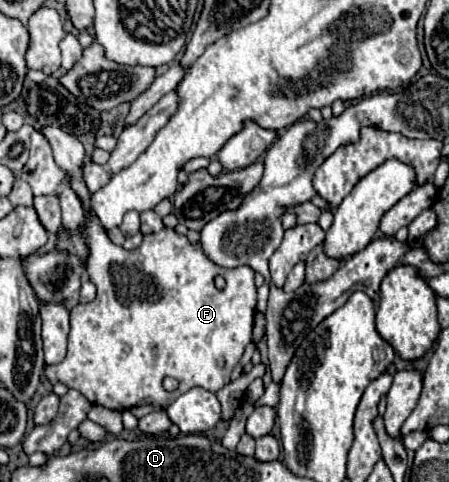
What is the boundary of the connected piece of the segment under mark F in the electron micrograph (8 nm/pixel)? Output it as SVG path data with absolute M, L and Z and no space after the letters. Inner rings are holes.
M51 126L51 128L45 128L45 130L41 130L41 132L47 136L47 140L49 140L51 148L53 148L55 162L59 164L59 168L61 168L65 174L71 172L71 176L75 176L75 180L71 180L69 186L73 188L73 192L79 196L79 200L81 200L83 206L85 206L83 236L85 236L85 240L87 240L87 248L89 248L87 274L89 274L91 282L97 286L97 296L95 296L93 302L89 302L89 304L77 304L77 306L73 308L73 312L71 312L71 332L69 332L69 350L67 350L67 356L65 356L65 360L63 360L61 364L57 364L57 366L47 366L47 368L45 368L45 376L47 376L47 380L49 380L51 384L63 382L63 384L69 386L69 388L79 390L79 392L81 392L91 404L99 404L99 406L105 406L105 408L111 408L111 410L119 410L119 412L121 412L121 410L127 410L127 408L143 406L143 404L149 404L149 402L151 402L151 404L167 406L167 404L171 404L171 400L175 400L177 396L181 396L183 392L187 392L187 390L191 390L191 388L195 388L195 386L205 388L205 390L209 390L209 392L217 392L217 390L221 390L221 388L229 382L231 370L233 370L235 364L241 360L243 350L245 350L247 344L251 342L253 318L255 318L255 304L257 304L255 272L251 272L251 268L247 268L247 266L239 266L239 268L219 268L215 262L211 262L211 260L203 254L203 250L201 250L199 244L193 246L185 236L177 234L177 232L171 230L171 228L163 228L163 230L157 232L157 234L147 234L137 250L125 250L125 248L113 244L113 242L109 240L105 228L99 224L99 220L95 220L95 216L91 216L91 212L87 212L87 204L91 204L91 192L87 192L87 186L83 184L83 180L79 180L79 164L85 162L85 152L83 152L81 142L79 142L75 136L63 132L61 128L53 128L53 126ZM217 274L221 274L221 276L227 280L225 290L217 290L217 288L215 288L213 278L215 278ZM165 376L171 376L171 378L175 378L175 380L179 382L179 388L177 388L175 392L167 392L167 390L163 388L161 382L163 382Z

